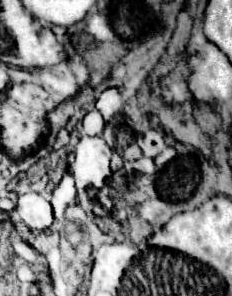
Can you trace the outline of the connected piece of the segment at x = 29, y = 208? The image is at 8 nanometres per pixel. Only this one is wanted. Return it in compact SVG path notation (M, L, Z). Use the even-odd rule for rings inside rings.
M20 194L16 212L22 222L34 230L46 230L54 220L50 202L46 202L40 194Z

